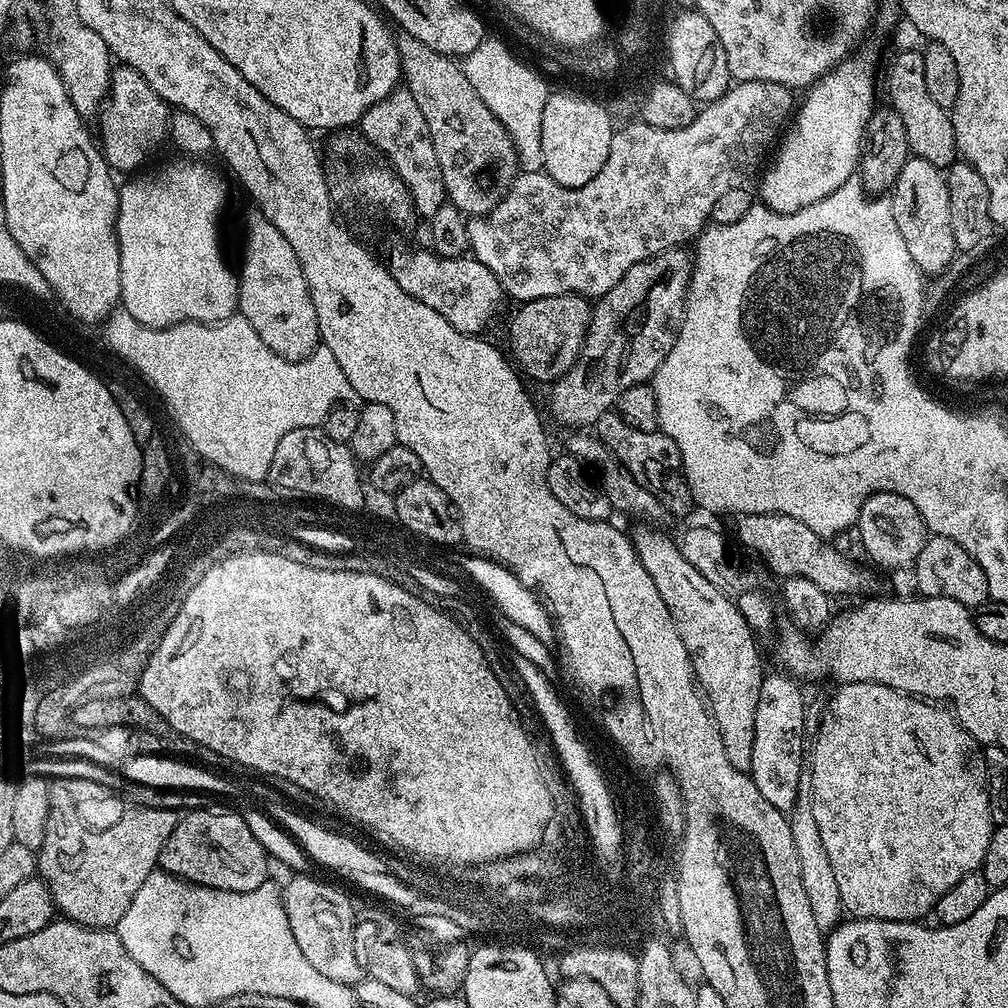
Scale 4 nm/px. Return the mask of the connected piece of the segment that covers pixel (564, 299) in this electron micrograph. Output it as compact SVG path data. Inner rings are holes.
M558 294L550 298L523 301L517 308L520 309L513 314L512 321L508 324L508 344L512 347L511 359L529 381L559 380L568 373L570 366L574 366L584 345L593 309L589 297Z

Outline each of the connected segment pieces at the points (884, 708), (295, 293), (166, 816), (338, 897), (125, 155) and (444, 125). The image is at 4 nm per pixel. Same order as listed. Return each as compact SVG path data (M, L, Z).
M854 682L841 684L837 692L828 700L828 709L820 720L820 729L816 732L816 741L810 744L810 763L813 770L813 810L818 822L822 843L830 857L830 867L834 869L834 879L838 882L838 894L842 894L845 913L862 920L910 920L913 922L924 918L936 907L938 898L966 878L966 874L981 871L986 858L986 846L990 846L992 837L992 815L988 797L988 779L986 762L981 745L961 726L951 711L937 706L919 696L909 696L885 684Z
M252 210L248 216L248 229L244 232L244 261L238 264L238 279L240 281L239 315L244 316L246 322L250 322L250 326L254 326L254 330L258 330L258 338L262 338L262 342L266 342L266 346L270 346L270 350L274 350L276 356L281 356L284 360L305 360L315 348L321 347L318 314L314 314L314 302L310 302L310 290L306 286L306 274L302 274L298 254L294 254L290 242L286 242L286 238L282 238L282 230L278 230L278 226L274 226L258 210Z
M53 779L48 786L50 814L46 818L46 834L36 852L39 879L43 880L52 895L61 917L70 919L83 928L115 929L116 923L126 914L138 886L158 868L158 854L170 838L178 819L170 809L154 809L138 805L94 781Z
M307 874L307 875L293 875L291 877L292 881L289 882L288 885L283 885L282 888L282 899L284 901L284 909L286 910L286 918L290 922L290 930L294 934L294 942L298 942L298 947L302 950L303 956L306 958L306 962L310 962L310 966L314 966L314 970L324 970L324 952L354 952L354 950L332 950L332 942L338 942L338 940L332 940L332 938L342 938L342 940L354 940L354 934L348 934L348 930L354 930L354 926L356 925L358 919L358 908L355 908L352 905L352 900L347 896L346 893L343 892L340 888L335 888L332 884L327 884L324 880L315 880L315 875Z
M127 66L113 67L108 96L98 113L98 144L108 167L117 173L135 173L143 169L143 164L168 140L169 115L168 103L154 90L154 86L150 86L150 82L146 82L146 78L142 78L142 74L138 74L138 70Z
M397 31L395 38L400 55L402 84L414 102L418 102L426 118L426 126L430 126L430 142L434 142L434 154L438 154L438 166L442 166L442 182L446 186L447 199L459 212L469 217L485 216L498 194L508 191L513 176L518 172L516 148L512 145L510 134L506 134L502 122L498 122L482 98L478 98L478 90L470 86L470 78L466 78L463 67L453 57L438 54L438 50L430 50L430 46L425 46L418 42L418 38L402 31Z

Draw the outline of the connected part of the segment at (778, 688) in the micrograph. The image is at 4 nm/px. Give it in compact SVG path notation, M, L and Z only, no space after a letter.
M783 670L775 671L765 675L758 710L754 710L754 758L750 775L754 786L762 790L762 798L779 812L788 814L796 804L799 779L806 763L804 696L793 677Z

